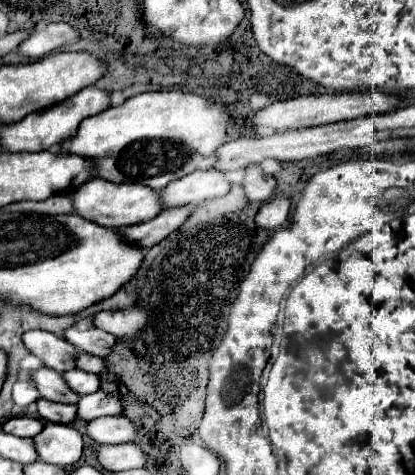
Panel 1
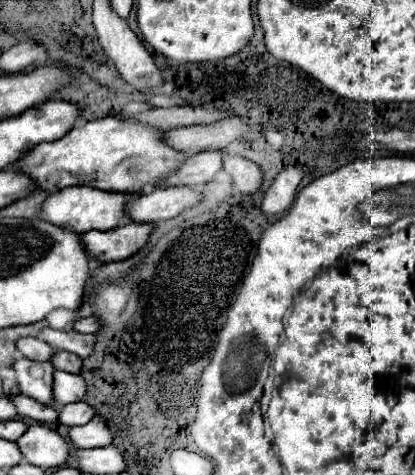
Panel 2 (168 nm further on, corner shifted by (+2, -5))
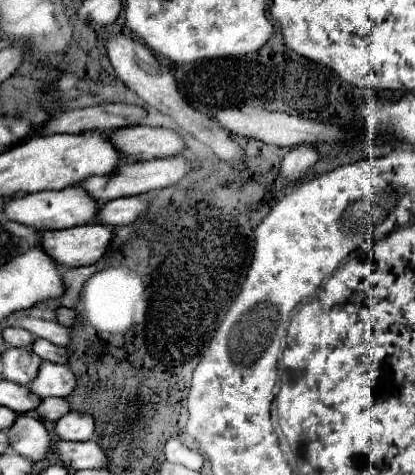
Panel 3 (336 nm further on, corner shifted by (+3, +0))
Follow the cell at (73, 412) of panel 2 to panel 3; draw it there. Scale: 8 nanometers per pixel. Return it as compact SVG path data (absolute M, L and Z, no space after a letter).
M56 397L42 399L40 405L36 407L36 413L42 419L48 419L48 421L56 421L56 419L60 419L60 415L66 415L68 411L70 411L68 401L66 399L56 399Z

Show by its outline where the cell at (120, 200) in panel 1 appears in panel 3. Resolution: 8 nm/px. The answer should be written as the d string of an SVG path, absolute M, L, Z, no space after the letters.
M68 187L60 191L38 191L24 197L12 197L4 205L2 213L10 221L28 225L36 231L46 231L46 229L68 229L72 225L76 227L76 225L92 223L92 215L96 213L96 207L98 207L98 201L88 197L86 191L80 191L80 187Z

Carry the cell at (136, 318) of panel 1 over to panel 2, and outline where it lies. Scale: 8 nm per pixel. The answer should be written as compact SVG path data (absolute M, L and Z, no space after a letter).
M93 316L89 318L81 318L77 324L75 324L75 330L77 332L83 332L83 334L97 334L101 330L101 322Z

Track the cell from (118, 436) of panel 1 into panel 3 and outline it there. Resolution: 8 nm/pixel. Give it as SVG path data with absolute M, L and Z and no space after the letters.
M66 413L56 421L56 435L64 441L88 441L94 433L94 419L86 413Z

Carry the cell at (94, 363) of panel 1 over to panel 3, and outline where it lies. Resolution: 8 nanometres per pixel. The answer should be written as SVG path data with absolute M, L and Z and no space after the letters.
M36 339L30 347L40 359L52 361L52 363L68 363L68 351L64 347L58 347L46 339Z

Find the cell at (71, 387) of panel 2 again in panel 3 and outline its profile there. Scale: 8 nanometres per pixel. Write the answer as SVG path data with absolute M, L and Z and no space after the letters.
M42 361L38 375L32 379L28 387L32 393L36 393L42 399L44 397L68 397L70 391L74 391L76 387L76 379L68 365Z

